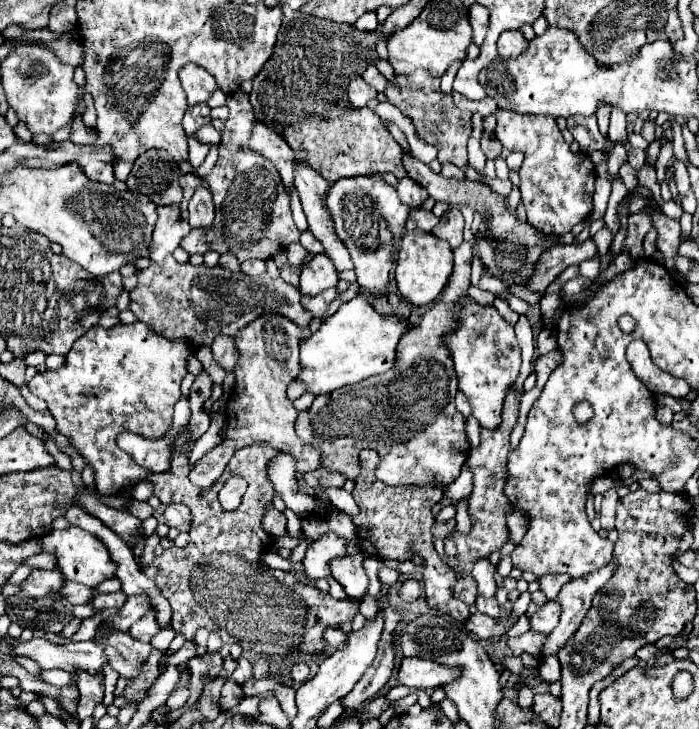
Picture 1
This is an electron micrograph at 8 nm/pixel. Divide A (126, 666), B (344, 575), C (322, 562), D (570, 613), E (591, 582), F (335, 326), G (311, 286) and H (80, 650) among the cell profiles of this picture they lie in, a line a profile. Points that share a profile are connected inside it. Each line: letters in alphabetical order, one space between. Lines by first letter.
A
B
C
D E
F
G
H

